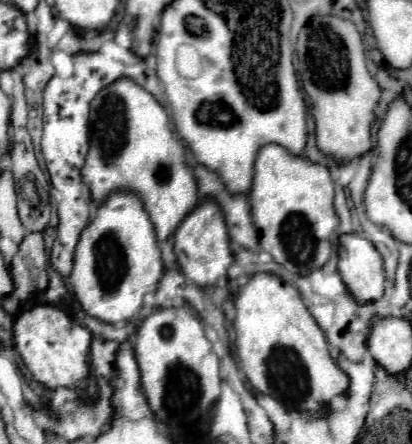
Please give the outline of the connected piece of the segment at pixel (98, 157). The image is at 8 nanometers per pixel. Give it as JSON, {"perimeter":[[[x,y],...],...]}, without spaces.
{"perimeter":[[[119,78],[105,86],[95,100],[91,102],[91,118],[89,118],[89,152],[85,158],[85,166],[81,170],[83,182],[89,186],[95,202],[103,202],[111,192],[131,190],[141,196],[145,202],[145,210],[155,226],[157,238],[169,238],[179,222],[197,206],[197,182],[191,166],[185,162],[185,148],[181,146],[179,134],[173,132],[169,116],[165,108],[135,80]]]}

